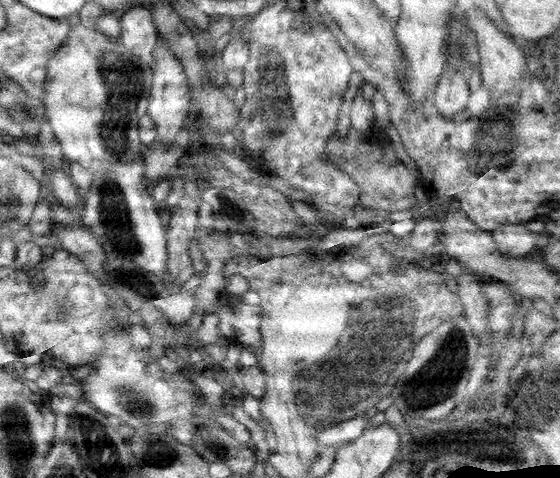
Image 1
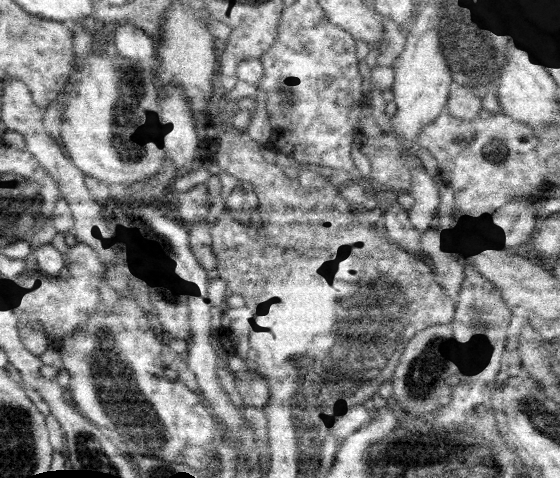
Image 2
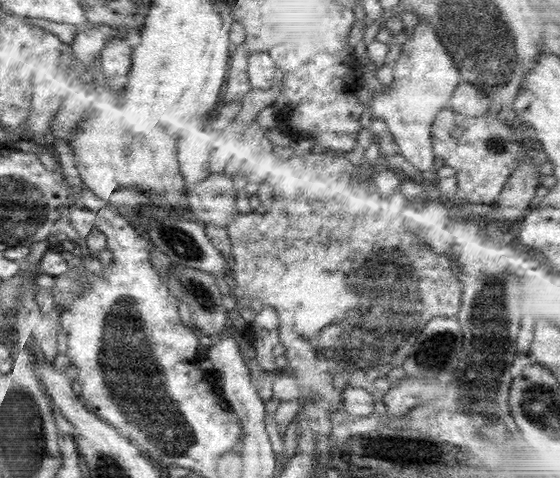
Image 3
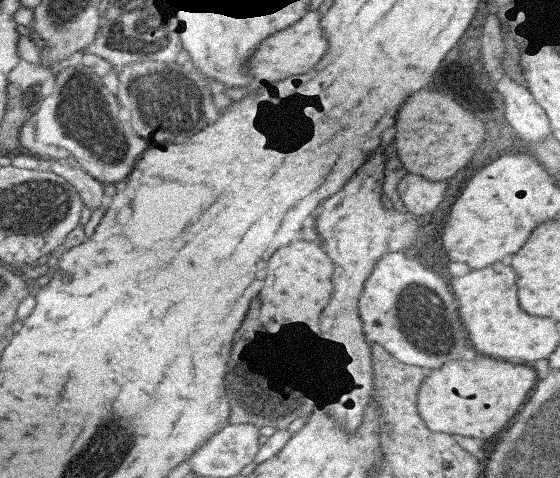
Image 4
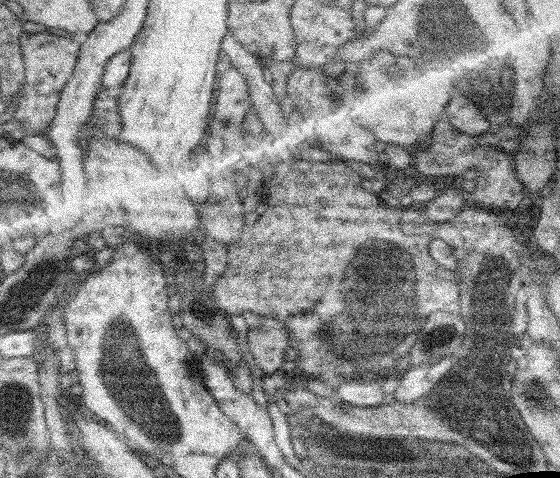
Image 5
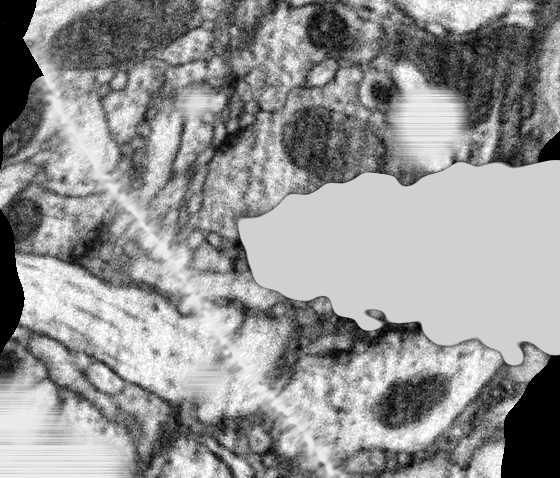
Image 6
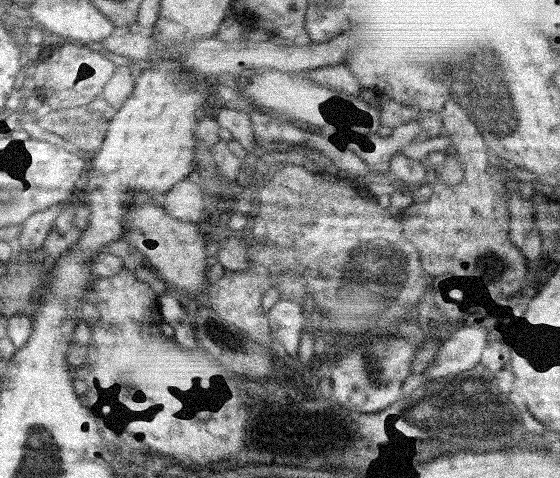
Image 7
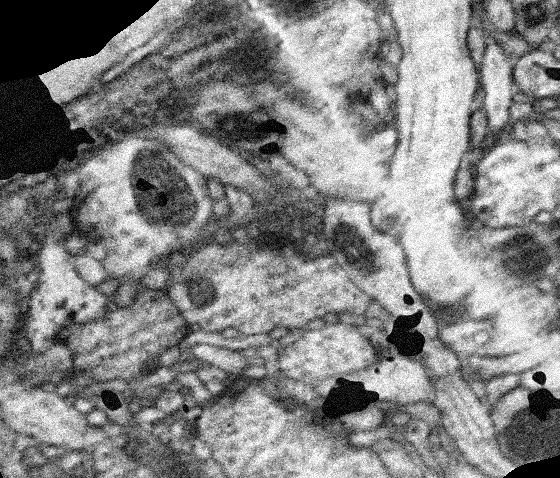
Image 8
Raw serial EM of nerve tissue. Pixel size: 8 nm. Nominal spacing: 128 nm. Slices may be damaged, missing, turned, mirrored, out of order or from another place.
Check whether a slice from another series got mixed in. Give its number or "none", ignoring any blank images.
4

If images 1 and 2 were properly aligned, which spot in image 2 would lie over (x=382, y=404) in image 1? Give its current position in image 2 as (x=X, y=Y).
(x=372, y=403)

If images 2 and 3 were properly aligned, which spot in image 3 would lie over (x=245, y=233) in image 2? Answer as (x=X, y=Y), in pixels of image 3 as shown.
(x=260, y=224)

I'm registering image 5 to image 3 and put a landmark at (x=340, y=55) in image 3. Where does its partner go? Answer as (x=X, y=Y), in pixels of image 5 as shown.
(x=334, y=74)

